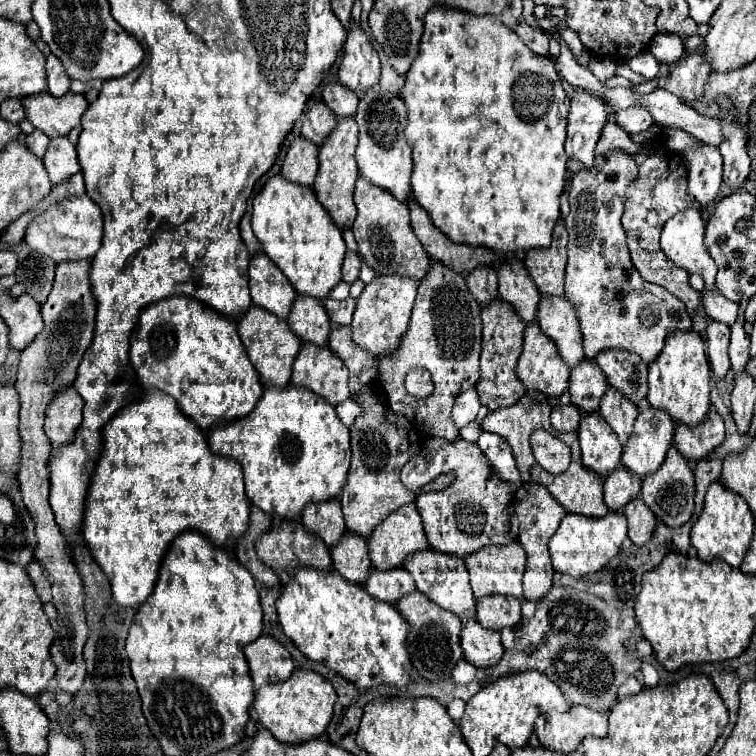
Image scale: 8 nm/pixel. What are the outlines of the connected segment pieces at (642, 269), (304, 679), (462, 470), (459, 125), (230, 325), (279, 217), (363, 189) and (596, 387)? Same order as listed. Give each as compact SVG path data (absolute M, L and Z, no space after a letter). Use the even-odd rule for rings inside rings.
M659 134L655 142L657 144L643 148L641 154L633 154L633 158L639 164L641 176L627 190L625 214L623 214L621 224L629 238L629 252L631 252L633 266L639 270L639 274L647 282L667 288L673 296L677 296L687 306L687 312L693 316L701 308L699 292L689 286L689 274L681 268L675 268L673 262L665 256L665 252L659 246L659 236L661 236L663 224L671 216L675 216L679 210L693 208L693 202L687 196L687 174L685 174L685 168L681 166L679 156L665 146L663 134Z
M297 668L289 680L277 684L265 684L255 692L253 710L257 712L259 722L285 744L299 744L311 738L317 738L325 732L327 724L333 716L335 690L333 684L327 682L321 674L311 672L307 668Z
M439 436L427 438L417 456L411 456L409 462L403 466L401 482L409 490L421 490L425 484L433 482L441 474L455 476L449 488L439 492L419 492L417 496L417 508L423 518L429 546L439 552L465 558L467 554L483 546L509 544L517 540L519 520L513 508L513 484L501 480L501 476L493 472L493 466L489 464L487 456L477 448L477 444L471 444L463 438L457 438L453 442L441 440Z
M435 6L425 16L425 30L419 44L419 54L413 60L405 84L399 94L407 106L407 128L405 138L413 148L413 198L429 212L433 224L449 236L449 240L471 246L487 246L491 250L499 250L503 254L515 254L519 248L547 248L551 244L551 232L559 218L559 194L565 188L567 180L567 156L563 150L567 132L567 96L561 86L561 76L557 72L551 56L537 56L531 52L525 42L511 30L501 24L495 16L473 16L461 10L447 10L445 6Z
M171 296L141 310L139 328L135 328L131 334L129 360L133 364L137 380L143 386L157 388L173 396L181 412L189 416L201 430L209 430L217 420L243 418L245 414L249 414L249 408L253 408L261 398L263 384L257 376L255 366L245 354L245 346L241 346L237 322L217 312L215 308L209 308L209 304L193 300L189 296Z
M281 174L269 178L253 198L251 224L263 252L281 268L299 294L323 300L341 282L341 264L347 248L341 230L315 198L313 188L289 182Z
M359 176L355 184L355 206L357 206L357 218L353 222L353 234L359 244L359 254L367 260L367 264L377 274L389 272L421 280L429 270L431 258L427 256L421 242L413 234L407 204L399 202L393 194L385 192L383 188L377 188L375 184L369 184L365 178Z
M585 358L581 364L571 368L569 378L569 394L571 402L583 412L593 412L599 408L599 400L607 390L607 380L601 368L593 364L593 360Z

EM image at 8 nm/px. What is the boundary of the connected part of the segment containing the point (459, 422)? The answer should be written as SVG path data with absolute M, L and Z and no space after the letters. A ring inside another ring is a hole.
M469 388L461 396L457 396L455 406L453 406L453 422L455 422L455 426L463 428L471 420L475 420L477 412L479 412L479 406L481 406L481 402L479 402L479 396L477 396L475 388Z

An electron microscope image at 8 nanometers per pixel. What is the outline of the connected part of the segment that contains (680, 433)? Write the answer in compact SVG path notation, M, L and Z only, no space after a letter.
M711 410L705 416L705 422L699 424L699 428L689 428L687 424L677 424L673 444L677 450L689 460L701 460L709 452L713 452L721 442L725 440L725 428L723 418Z

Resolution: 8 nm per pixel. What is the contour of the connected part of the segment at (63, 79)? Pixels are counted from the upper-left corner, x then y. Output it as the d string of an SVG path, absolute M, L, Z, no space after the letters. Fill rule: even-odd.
M51 54L47 56L47 90L53 96L63 96L69 92L71 78L67 76L63 64Z

